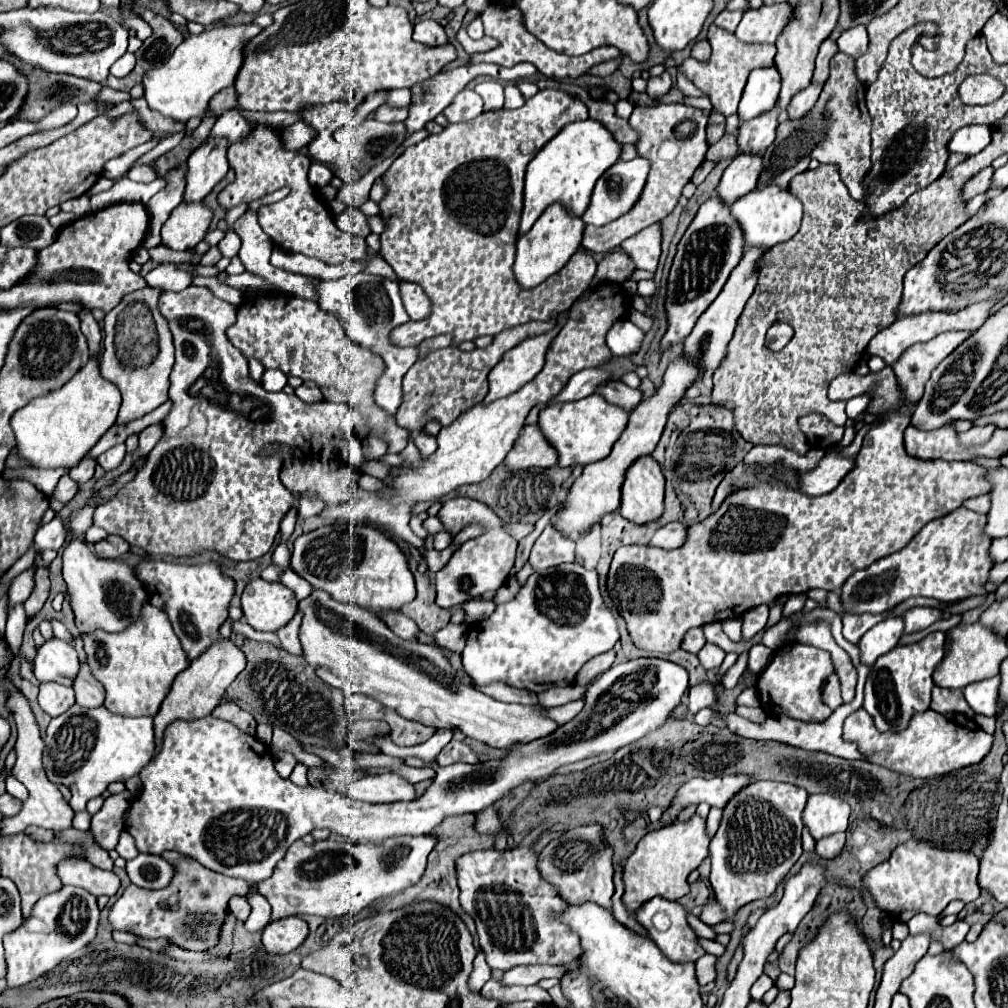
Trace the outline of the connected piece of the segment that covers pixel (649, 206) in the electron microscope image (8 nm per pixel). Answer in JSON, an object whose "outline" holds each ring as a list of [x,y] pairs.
{"outline":[[[658,103],[658,105],[646,105],[646,107],[636,105],[634,107],[628,123],[638,133],[638,141],[634,143],[638,157],[644,157],[650,161],[650,173],[646,179],[646,187],[640,195],[640,199],[636,201],[636,205],[628,213],[618,217],[616,221],[608,223],[604,227],[586,225],[582,245],[588,251],[608,253],[608,251],[620,247],[620,243],[624,239],[662,221],[676,207],[682,187],[692,179],[694,171],[704,161],[706,149],[708,149],[708,145],[706,145],[708,115],[710,115],[708,111],[686,107],[680,103],[670,103],[670,105]]]}

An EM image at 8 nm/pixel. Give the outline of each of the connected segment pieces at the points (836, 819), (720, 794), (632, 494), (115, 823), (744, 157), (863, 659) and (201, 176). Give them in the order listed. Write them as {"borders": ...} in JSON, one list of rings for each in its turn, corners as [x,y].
{"borders":[[[[822,793],[810,795],[806,809],[802,813],[804,825],[808,827],[814,839],[822,839],[832,833],[846,831],[848,817],[850,817],[850,807],[846,805],[846,801]]],[[[694,777],[690,781],[686,781],[674,795],[670,807],[664,811],[662,815],[662,827],[672,825],[678,817],[678,813],[688,807],[688,805],[700,805],[700,803],[708,803],[710,807],[724,807],[728,803],[728,799],[732,797],[732,793],[736,793],[736,789],[742,789],[744,785],[748,785],[748,781],[752,781],[750,777],[714,777],[714,779],[702,779],[702,777]]],[[[652,455],[638,457],[626,471],[620,513],[634,523],[648,523],[664,511],[664,475]]],[[[124,791],[118,795],[106,797],[102,809],[94,815],[94,823],[90,831],[94,833],[94,839],[104,847],[104,849],[114,849],[118,843],[118,835],[122,831],[122,813],[130,807],[132,793]]],[[[740,153],[724,171],[718,187],[716,197],[724,205],[732,205],[736,199],[744,197],[756,187],[760,175],[760,157],[748,157],[748,153]]],[[[890,617],[886,621],[880,621],[878,625],[874,625],[870,631],[866,631],[862,635],[862,639],[858,641],[860,663],[872,667],[880,655],[888,653],[890,649],[894,649],[898,645],[902,629],[904,629],[902,619]]],[[[204,145],[204,149],[196,149],[188,157],[188,175],[186,175],[186,191],[184,203],[204,201],[204,197],[226,177],[228,173],[226,145]]]]}

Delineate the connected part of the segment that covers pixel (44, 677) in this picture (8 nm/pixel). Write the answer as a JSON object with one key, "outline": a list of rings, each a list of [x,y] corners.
{"outline":[[[50,637],[42,643],[34,657],[34,675],[38,681],[56,681],[62,685],[72,685],[80,669],[76,649],[58,639]]]}

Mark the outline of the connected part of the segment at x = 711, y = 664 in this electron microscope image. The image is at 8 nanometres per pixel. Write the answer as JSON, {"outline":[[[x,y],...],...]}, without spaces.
{"outline":[[[706,643],[706,645],[702,647],[702,651],[698,653],[698,659],[700,659],[700,665],[702,665],[706,671],[710,671],[710,669],[716,669],[716,667],[722,663],[724,655],[726,655],[726,653],[724,653],[718,645]]]}

